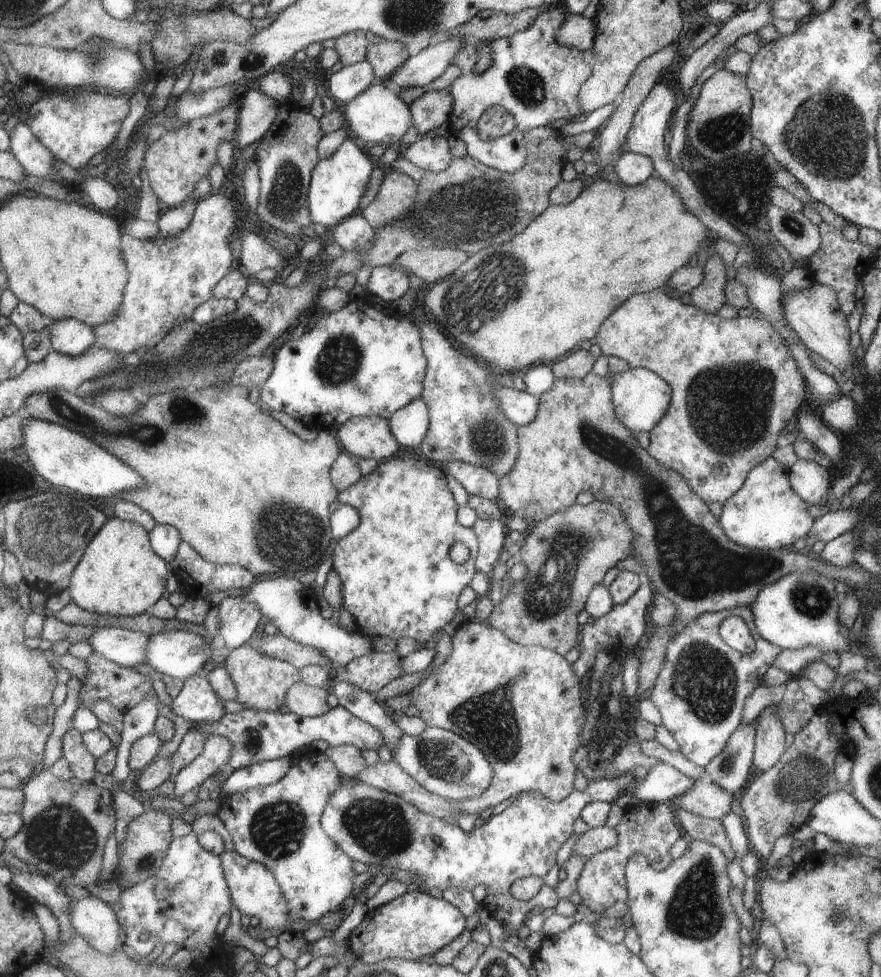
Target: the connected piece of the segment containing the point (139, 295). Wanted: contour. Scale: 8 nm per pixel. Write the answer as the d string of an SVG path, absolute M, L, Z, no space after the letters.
M210 193L198 200L191 223L172 238L140 239L123 236L125 265L129 275L123 299L112 320L93 326L95 345L112 349L119 357L144 347L155 347L173 322L190 319L196 310L213 297L212 291L231 270L230 236L238 218L234 198Z

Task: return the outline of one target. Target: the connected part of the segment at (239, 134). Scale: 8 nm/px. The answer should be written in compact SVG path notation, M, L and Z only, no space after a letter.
M257 86L244 88L241 95L240 122L234 138L236 150L262 139L278 120L280 108L280 104Z

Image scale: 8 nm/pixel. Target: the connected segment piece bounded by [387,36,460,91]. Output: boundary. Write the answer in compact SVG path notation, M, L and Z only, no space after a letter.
M450 37L445 42L428 46L418 55L411 55L402 67L390 75L387 85L397 90L412 88L412 86L426 86L446 72L452 59L458 55L459 38Z

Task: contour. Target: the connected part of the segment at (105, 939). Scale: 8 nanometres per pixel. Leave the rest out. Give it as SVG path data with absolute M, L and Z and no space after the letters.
M94 896L82 900L71 898L70 916L77 934L101 953L114 955L123 948L122 925L109 903Z

